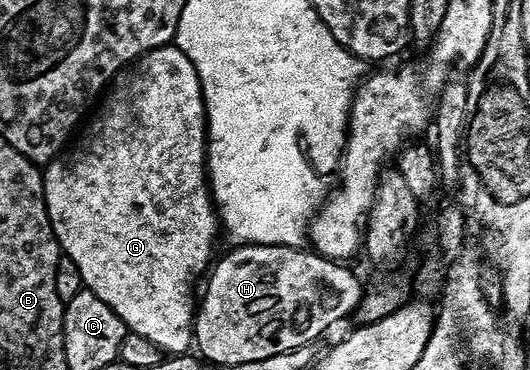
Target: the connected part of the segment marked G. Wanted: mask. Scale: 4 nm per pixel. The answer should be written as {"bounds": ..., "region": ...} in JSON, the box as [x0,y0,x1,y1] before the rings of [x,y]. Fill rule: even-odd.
{"bounds":[44,42,219,353],"region":[[[170,42],[143,54],[139,59],[128,64],[126,68],[121,69],[109,81],[96,108],[92,113],[92,116],[94,115],[93,121],[89,125],[87,125],[88,123],[84,125],[84,128],[86,127],[85,133],[83,133],[83,128],[80,135],[72,141],[68,150],[62,151],[60,156],[44,165],[45,205],[49,215],[49,224],[53,227],[60,251],[69,256],[71,262],[75,262],[81,275],[82,285],[88,291],[94,292],[99,298],[103,298],[103,302],[107,302],[107,306],[111,306],[111,310],[115,310],[115,314],[119,314],[119,318],[124,322],[128,331],[143,334],[143,338],[147,338],[147,342],[155,342],[155,346],[159,346],[162,353],[188,353],[194,343],[195,296],[193,300],[193,283],[197,279],[200,281],[203,273],[210,267],[211,261],[214,259],[213,243],[217,240],[217,232],[219,236],[217,210],[209,191],[205,170],[205,103],[203,102],[201,79],[195,66],[191,66],[191,58],[187,58],[187,54],[183,54],[183,50],[179,50],[176,43]]]}

